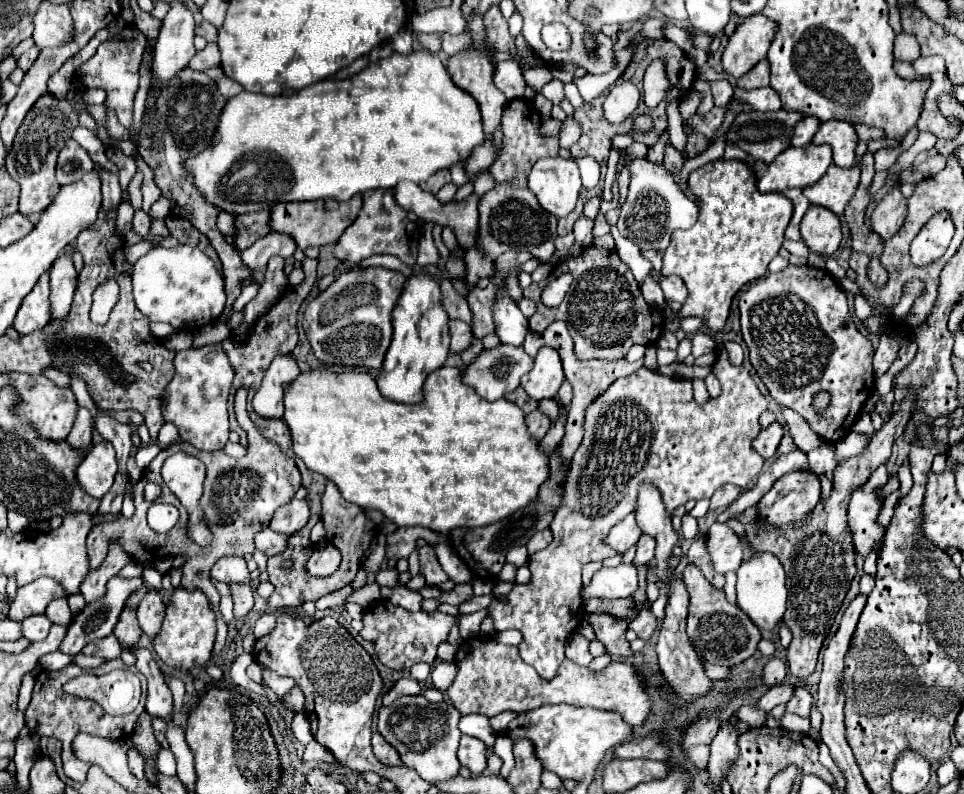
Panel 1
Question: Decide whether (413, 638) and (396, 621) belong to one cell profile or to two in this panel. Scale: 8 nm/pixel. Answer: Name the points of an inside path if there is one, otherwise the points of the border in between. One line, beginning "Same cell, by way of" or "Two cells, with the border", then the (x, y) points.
Same cell, by way of (401, 633)

